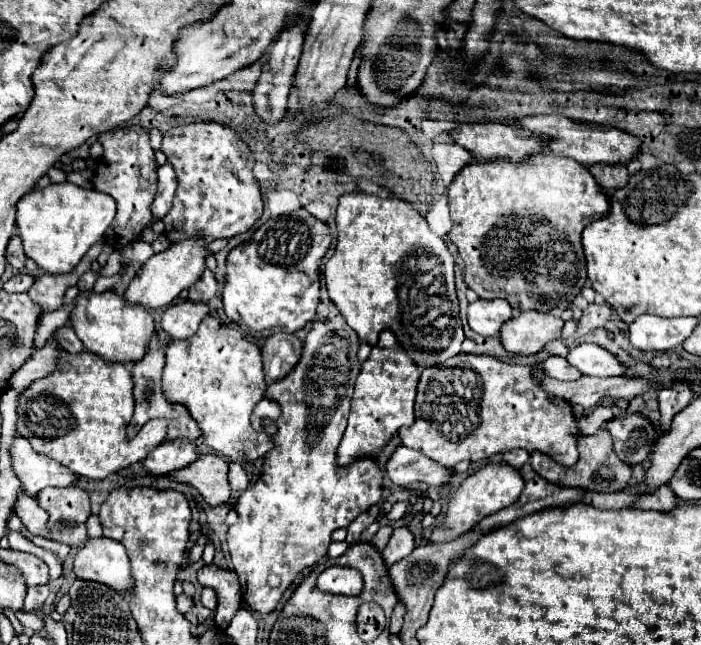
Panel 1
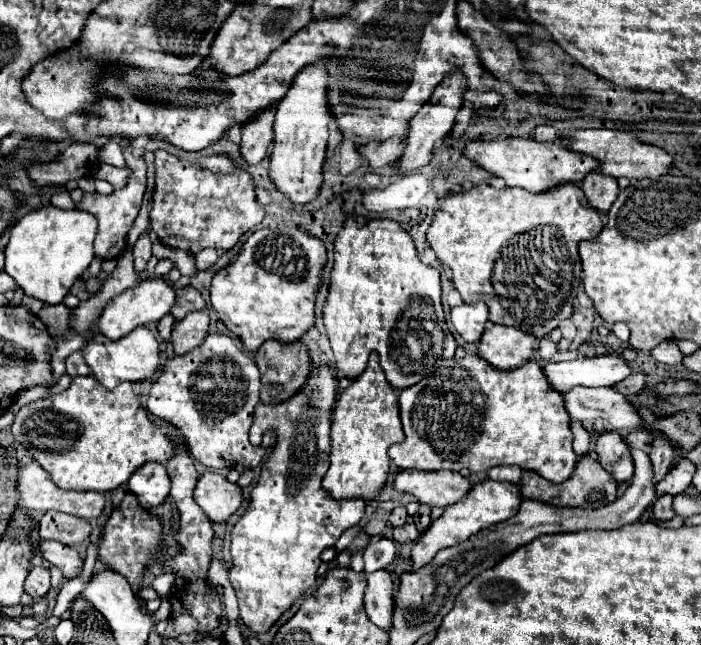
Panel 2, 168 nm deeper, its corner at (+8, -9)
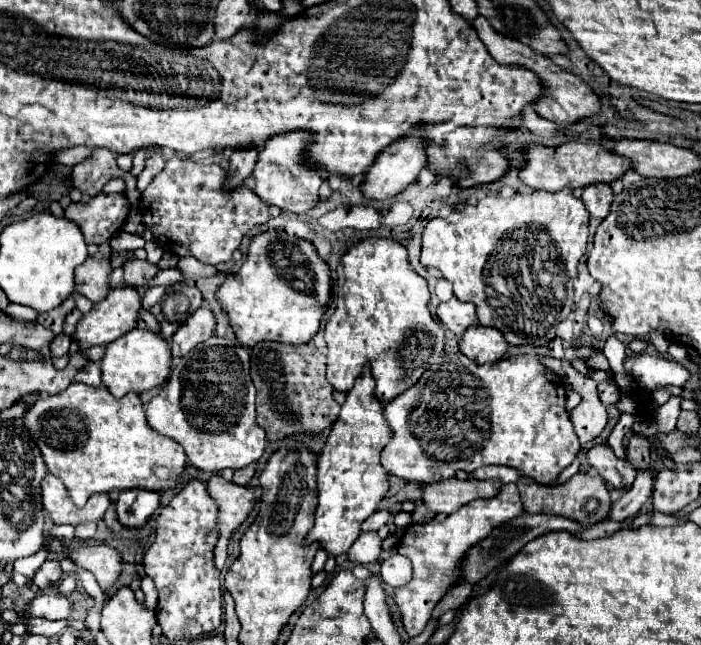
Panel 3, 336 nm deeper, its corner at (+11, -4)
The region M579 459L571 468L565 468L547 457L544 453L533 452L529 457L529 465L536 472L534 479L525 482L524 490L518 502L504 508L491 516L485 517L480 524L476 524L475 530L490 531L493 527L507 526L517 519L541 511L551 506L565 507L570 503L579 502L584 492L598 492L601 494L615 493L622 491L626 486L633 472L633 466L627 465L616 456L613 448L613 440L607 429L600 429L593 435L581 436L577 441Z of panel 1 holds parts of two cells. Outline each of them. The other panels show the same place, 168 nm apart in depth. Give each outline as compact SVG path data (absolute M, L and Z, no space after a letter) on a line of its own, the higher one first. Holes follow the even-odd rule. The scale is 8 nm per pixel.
M600 429L593 435L581 436L577 441L579 459L571 468L565 468L547 457L544 453L533 452L529 457L529 465L539 477L550 484L564 488L577 488L585 492L598 492L601 494L615 493L622 491L626 486L633 472L633 466L627 465L616 456L613 448L613 440L607 429Z
M539 475L534 479L525 482L524 490L518 502L504 508L491 516L485 517L480 524L476 524L475 530L490 531L493 527L507 526L517 519L541 511L551 506L565 507L570 503L579 502L584 496L585 490L577 488L564 488L562 486L550 484Z

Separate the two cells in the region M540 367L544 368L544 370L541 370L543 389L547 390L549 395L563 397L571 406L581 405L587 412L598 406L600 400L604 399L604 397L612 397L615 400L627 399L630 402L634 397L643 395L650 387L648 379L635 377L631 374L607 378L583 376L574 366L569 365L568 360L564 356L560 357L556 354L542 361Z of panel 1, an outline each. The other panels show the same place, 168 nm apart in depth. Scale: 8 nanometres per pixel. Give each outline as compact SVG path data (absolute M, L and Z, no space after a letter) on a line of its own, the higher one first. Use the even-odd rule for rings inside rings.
M556 354L542 361L540 367L544 368L541 370L542 374L559 381L577 381L583 376L574 366L569 365L564 356L560 357Z
M542 374L541 381L549 395L563 397L571 406L581 405L587 412L598 406L604 397L627 399L630 402L650 387L648 379L631 374L607 378L582 376L577 381L559 381Z

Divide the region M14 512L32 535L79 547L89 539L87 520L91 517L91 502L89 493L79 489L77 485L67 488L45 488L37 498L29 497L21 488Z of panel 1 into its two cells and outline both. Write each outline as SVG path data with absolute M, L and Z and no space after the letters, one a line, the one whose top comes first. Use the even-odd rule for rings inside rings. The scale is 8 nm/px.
M77 485L67 488L45 488L37 503L47 511L53 540L68 546L82 546L89 539L87 520L91 517L89 493Z
M23 488L19 489L19 498L15 503L14 512L24 523L32 535L53 539L51 530L47 527L49 516L37 503L37 498L29 497Z

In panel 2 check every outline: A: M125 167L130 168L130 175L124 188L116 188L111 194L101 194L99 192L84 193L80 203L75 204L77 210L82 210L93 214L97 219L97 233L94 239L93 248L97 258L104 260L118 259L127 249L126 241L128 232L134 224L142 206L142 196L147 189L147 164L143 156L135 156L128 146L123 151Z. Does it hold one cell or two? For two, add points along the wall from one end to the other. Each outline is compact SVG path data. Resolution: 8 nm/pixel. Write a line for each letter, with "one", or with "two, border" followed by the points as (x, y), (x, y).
A: one

